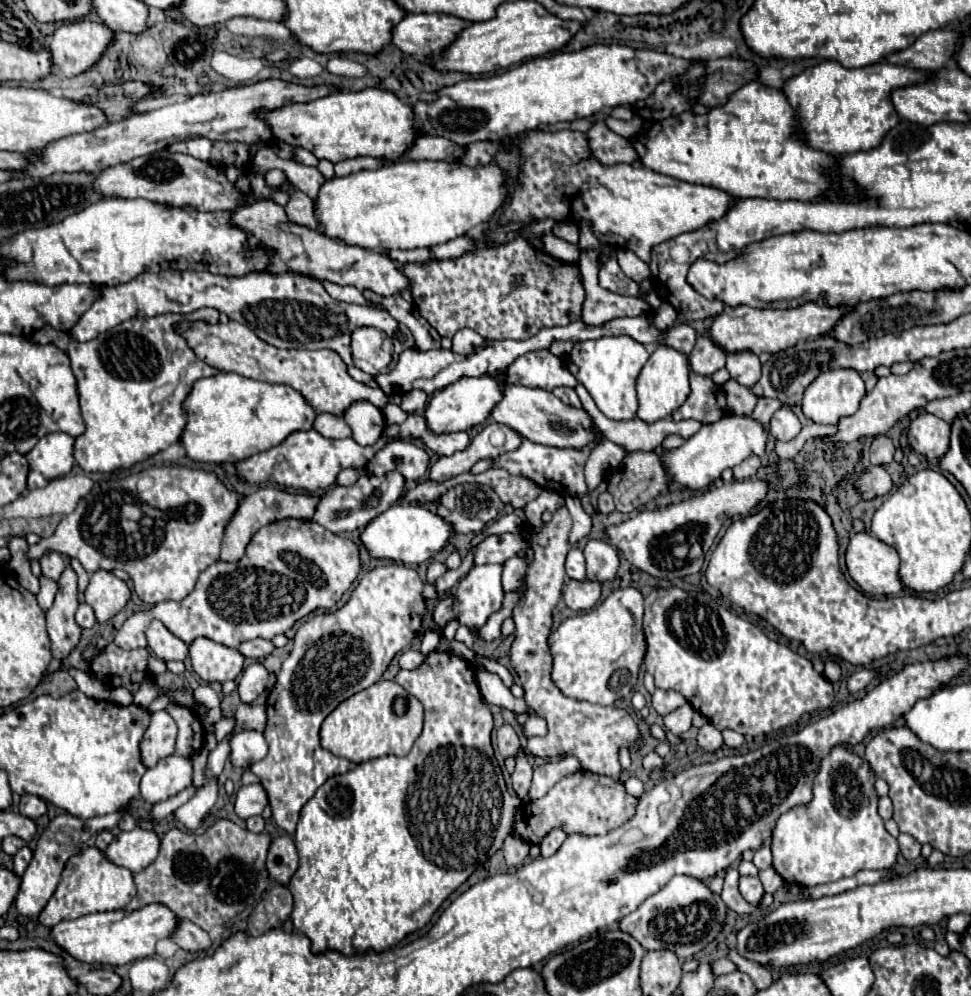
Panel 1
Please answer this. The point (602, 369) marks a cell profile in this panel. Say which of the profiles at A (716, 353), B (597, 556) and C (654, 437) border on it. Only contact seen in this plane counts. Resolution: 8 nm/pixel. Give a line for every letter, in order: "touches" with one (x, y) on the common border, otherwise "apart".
A: apart
B: apart
C: touches (599, 409)

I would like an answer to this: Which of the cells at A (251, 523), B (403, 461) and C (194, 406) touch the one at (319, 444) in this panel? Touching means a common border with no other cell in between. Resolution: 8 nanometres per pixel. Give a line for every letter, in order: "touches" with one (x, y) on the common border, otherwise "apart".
A: touches (271, 484)
B: touches (376, 452)
C: touches (275, 445)

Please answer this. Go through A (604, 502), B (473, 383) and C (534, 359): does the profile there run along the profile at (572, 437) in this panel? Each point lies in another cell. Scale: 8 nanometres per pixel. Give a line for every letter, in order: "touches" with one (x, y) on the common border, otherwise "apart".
A: apart
B: touches (497, 402)
C: touches (527, 386)

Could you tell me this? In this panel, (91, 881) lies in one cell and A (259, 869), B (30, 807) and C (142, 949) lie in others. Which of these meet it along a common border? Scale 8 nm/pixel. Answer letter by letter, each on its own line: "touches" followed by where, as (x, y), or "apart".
A: touches (136, 891)
B: apart
C: touches (86, 914)

